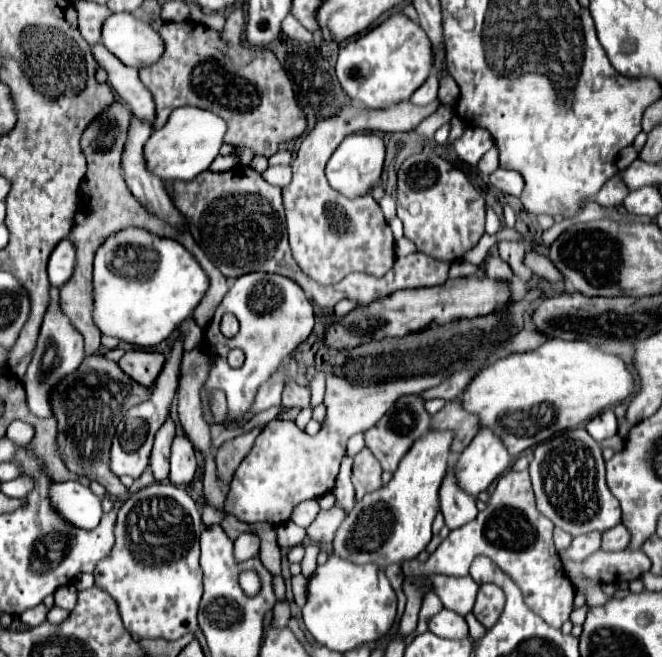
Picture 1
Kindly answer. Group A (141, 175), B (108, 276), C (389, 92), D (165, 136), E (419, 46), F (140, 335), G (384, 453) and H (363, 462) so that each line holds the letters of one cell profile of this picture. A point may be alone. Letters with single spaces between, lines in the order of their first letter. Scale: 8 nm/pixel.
A
B F
C E
D
G
H

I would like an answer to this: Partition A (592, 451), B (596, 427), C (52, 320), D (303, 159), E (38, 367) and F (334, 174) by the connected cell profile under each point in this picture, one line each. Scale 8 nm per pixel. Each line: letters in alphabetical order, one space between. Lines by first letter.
A
B
C E
D
F

